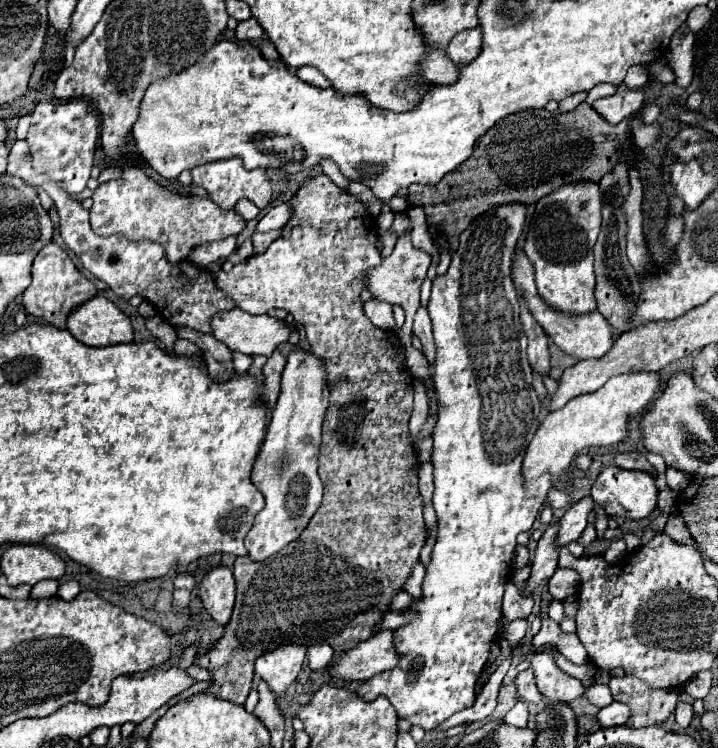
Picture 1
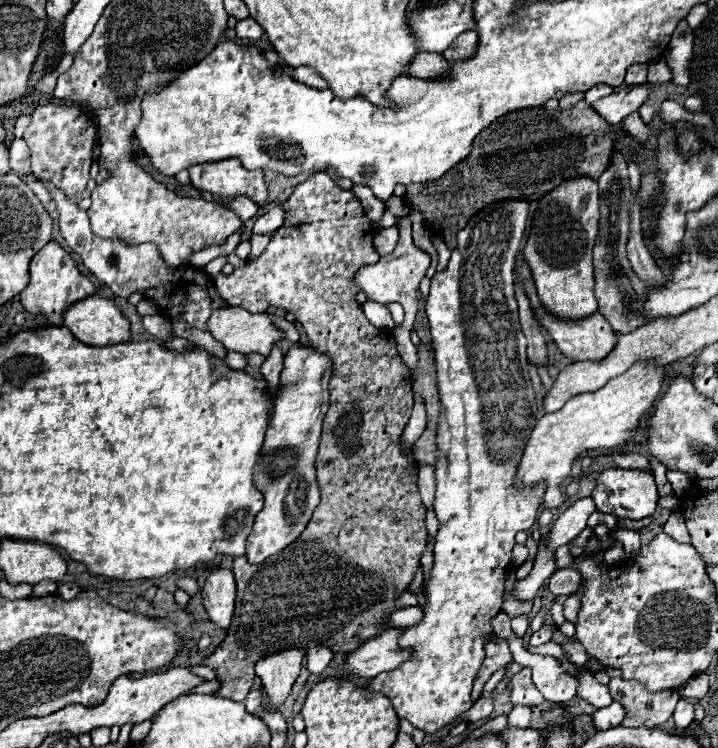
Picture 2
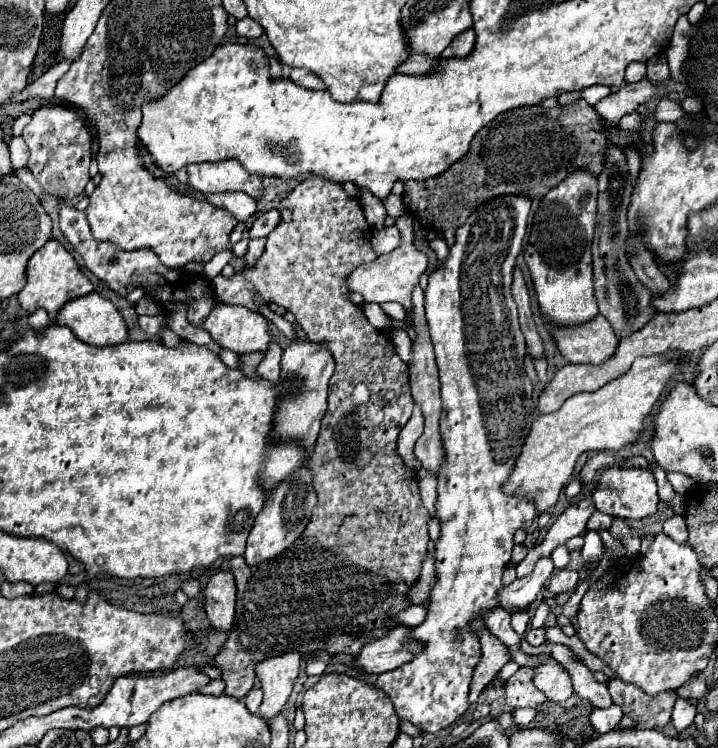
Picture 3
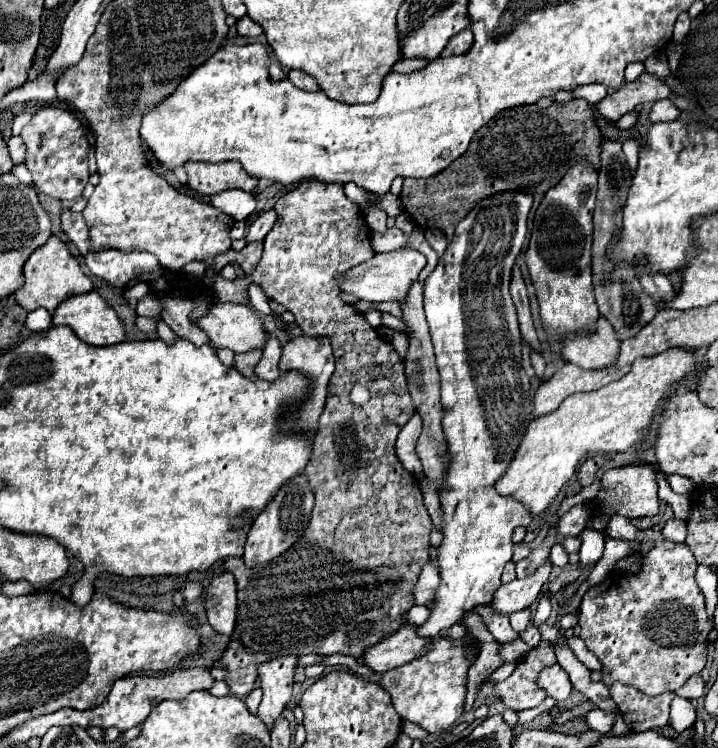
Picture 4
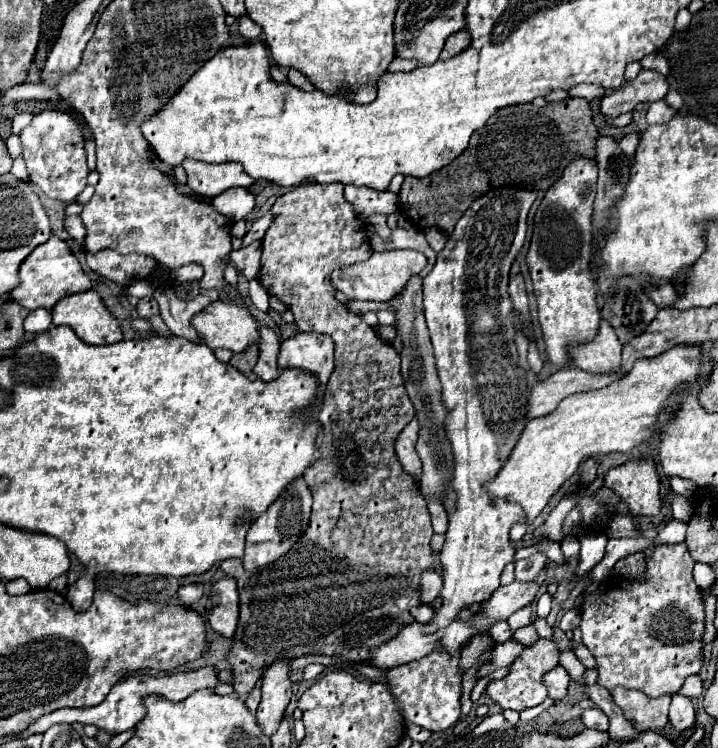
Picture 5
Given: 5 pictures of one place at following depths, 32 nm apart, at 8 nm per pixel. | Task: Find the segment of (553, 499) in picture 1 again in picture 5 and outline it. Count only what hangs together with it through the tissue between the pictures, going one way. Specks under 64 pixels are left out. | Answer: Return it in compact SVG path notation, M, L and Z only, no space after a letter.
M676 346L656 358L636 360L634 368L624 378L602 390L568 396L554 412L526 424L506 466L486 484L488 492L524 506L530 524L558 488L572 478L582 460L594 454L630 452L646 442L676 386L698 380L700 370L700 346Z

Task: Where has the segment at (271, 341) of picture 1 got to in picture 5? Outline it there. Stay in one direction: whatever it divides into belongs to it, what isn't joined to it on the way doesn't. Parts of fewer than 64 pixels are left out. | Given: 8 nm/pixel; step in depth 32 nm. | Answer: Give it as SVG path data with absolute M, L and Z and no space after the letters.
M222 300L208 304L208 308L192 318L194 328L204 342L216 348L230 348L232 352L244 352L248 346L258 344L258 322L250 316L248 308L240 308Z

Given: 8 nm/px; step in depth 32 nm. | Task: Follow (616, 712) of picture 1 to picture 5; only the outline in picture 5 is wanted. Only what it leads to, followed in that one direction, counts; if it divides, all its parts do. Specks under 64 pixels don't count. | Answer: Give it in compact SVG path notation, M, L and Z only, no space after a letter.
M590 708L590 710L584 710L584 714L582 714L582 722L586 724L586 728L594 728L594 730L602 730L602 732L606 732L608 730L608 716L602 712L602 710L598 710L598 708Z

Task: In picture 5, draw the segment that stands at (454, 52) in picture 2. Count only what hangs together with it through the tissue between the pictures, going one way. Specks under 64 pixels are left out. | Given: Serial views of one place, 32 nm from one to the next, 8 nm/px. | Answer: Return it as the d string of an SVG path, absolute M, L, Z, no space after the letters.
M468 30L456 32L456 36L450 36L450 38L446 40L446 46L444 46L444 50L440 52L440 58L446 60L446 58L452 58L452 56L460 54L464 48L468 48L468 42L470 42Z

